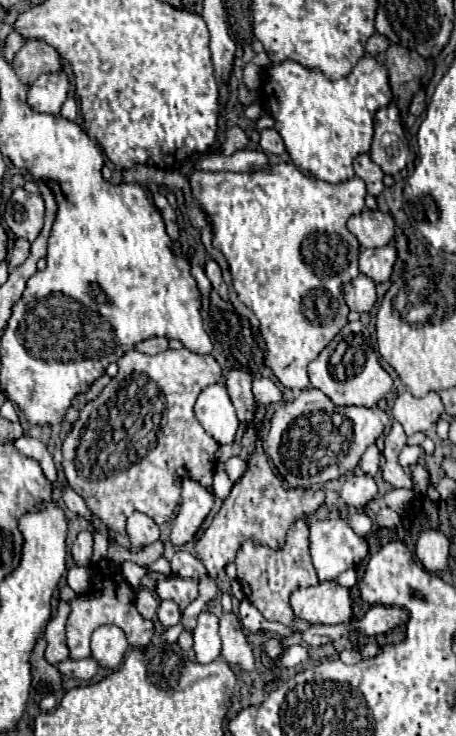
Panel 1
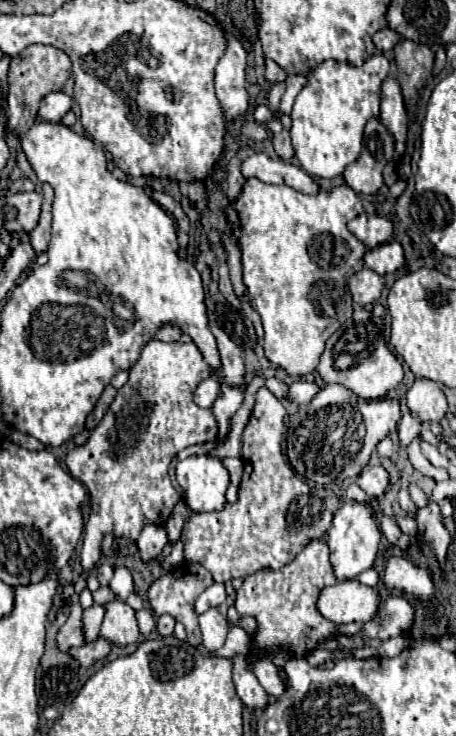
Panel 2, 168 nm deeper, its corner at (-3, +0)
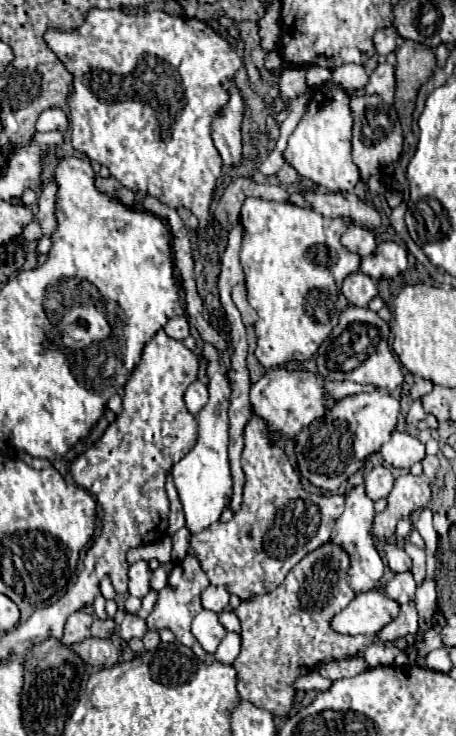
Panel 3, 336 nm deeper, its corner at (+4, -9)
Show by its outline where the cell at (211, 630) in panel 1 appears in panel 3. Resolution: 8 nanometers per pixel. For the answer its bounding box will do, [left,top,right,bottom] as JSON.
[192,611,226,653]

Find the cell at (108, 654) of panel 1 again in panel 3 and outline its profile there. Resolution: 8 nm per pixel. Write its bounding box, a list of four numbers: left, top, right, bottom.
[118,613,148,641]

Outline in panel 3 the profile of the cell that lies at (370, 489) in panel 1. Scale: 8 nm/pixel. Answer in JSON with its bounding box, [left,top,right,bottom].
[364,465,394,501]

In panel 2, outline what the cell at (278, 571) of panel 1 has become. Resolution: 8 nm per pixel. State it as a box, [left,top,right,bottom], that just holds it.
[235,540,361,662]

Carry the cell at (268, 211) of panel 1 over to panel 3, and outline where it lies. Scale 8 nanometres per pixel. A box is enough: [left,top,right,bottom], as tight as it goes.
[240,197,360,369]

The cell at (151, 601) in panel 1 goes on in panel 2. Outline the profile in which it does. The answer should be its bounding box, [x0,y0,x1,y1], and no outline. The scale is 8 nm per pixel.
[137,608,155,634]

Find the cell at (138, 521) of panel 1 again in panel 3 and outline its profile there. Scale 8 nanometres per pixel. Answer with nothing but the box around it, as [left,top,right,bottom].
[128,561,152,599]

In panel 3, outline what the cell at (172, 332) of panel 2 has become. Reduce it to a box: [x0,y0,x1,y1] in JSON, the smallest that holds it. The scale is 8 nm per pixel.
[164,315,190,339]

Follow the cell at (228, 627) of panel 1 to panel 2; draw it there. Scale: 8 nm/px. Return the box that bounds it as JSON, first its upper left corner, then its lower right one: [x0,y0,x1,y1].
[231,654,269,708]

